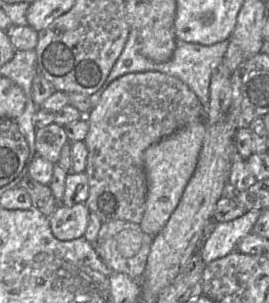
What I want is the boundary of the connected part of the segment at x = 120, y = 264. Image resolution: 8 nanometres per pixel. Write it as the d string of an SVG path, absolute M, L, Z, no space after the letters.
M114 220L103 223L97 238L90 243L106 266L139 280L145 271L153 238L142 230L140 224Z

